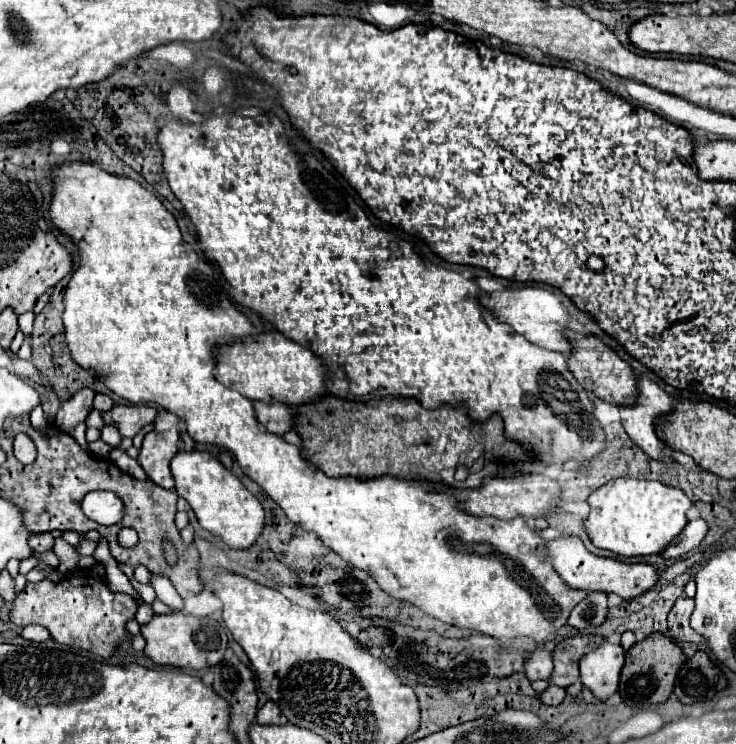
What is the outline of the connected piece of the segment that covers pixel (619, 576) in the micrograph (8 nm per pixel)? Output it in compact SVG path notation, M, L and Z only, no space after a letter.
M560 537L560 539L550 541L548 555L550 555L552 565L558 571L558 575L574 589L604 591L604 593L616 593L622 599L634 599L638 595L642 595L644 591L652 589L660 579L658 571L652 565L646 565L646 563L630 565L630 563L622 563L616 559L606 559L606 557L596 557L596 555L588 553L578 537Z

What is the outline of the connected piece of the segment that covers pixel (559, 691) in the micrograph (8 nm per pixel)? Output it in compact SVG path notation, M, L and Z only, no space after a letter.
M550 685L544 693L540 693L540 701L546 703L546 705L560 705L562 699L564 699L564 689L562 687L556 687L556 685Z

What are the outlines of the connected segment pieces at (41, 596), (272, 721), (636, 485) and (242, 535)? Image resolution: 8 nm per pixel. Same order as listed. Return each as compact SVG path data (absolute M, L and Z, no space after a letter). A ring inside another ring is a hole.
M44 579L38 583L26 583L22 593L18 593L14 599L12 623L20 627L42 625L58 643L92 651L100 657L110 657L120 641L124 641L126 621L134 617L134 613L134 599L130 595L110 591L104 581L96 581L94 585L72 585L68 579L62 583Z
M268 701L260 711L258 711L258 723L260 725L284 725L286 717L280 713L278 705Z
M614 479L596 489L588 497L588 505L590 513L584 521L584 527L592 545L612 551L620 557L642 557L660 553L664 559L678 559L696 549L708 531L704 519L686 521L686 511L692 507L692 501L686 497L686 493L660 481Z
M178 451L172 457L170 467L176 481L176 493L190 503L198 523L206 531L234 549L248 549L254 545L264 527L264 509L238 477L234 477L208 451Z

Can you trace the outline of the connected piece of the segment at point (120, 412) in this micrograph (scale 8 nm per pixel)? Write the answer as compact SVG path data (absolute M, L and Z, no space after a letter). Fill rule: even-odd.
M114 405L104 413L104 423L114 425L122 437L134 437L142 427L150 425L156 417L156 409L148 405Z

